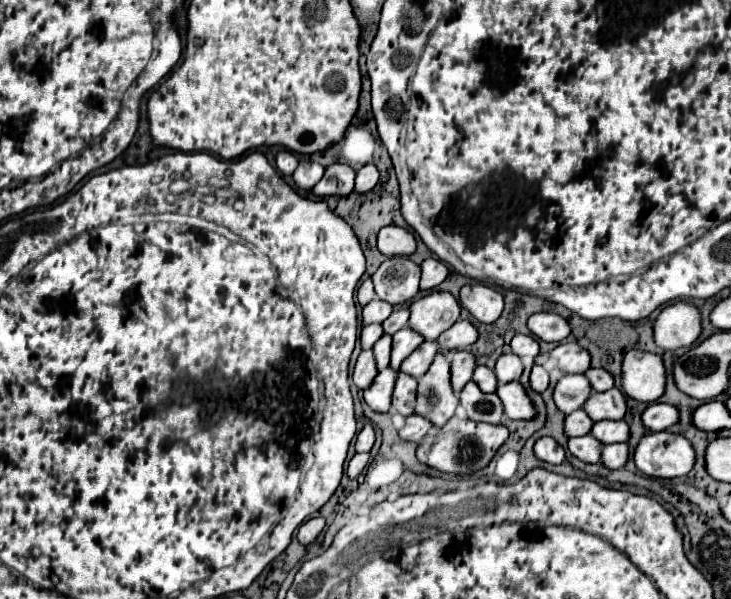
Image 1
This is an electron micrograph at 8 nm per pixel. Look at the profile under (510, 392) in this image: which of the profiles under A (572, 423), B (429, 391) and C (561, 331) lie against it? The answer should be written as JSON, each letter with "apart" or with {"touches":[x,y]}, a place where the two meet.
{"A":"apart","B":"apart","C":"apart"}

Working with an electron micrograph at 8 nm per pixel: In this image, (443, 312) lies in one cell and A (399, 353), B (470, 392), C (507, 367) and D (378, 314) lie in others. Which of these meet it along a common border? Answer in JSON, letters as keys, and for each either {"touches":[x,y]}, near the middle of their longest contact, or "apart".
{"A":{"touches":[417,333]},"B":"apart","C":"apart","D":"apart"}

